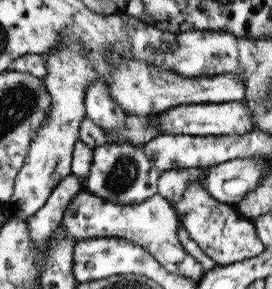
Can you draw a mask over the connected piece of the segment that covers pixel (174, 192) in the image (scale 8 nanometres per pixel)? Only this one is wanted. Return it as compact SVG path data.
M182 168L162 172L157 181L157 193L165 197L173 205L188 189L191 181L200 181L207 176L207 168Z

